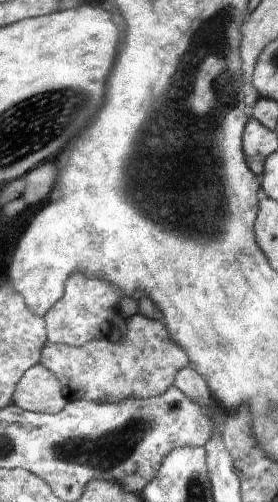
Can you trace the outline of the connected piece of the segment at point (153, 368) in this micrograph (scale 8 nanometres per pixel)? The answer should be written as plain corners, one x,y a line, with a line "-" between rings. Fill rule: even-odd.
141,313
126,323
128,333
118,342
95,339
87,346
74,347
48,341
42,363
57,374
69,401
87,399
118,403
131,397
152,399
167,393
176,384
177,374
189,366
189,354
171,340
167,326
159,320
149,320

